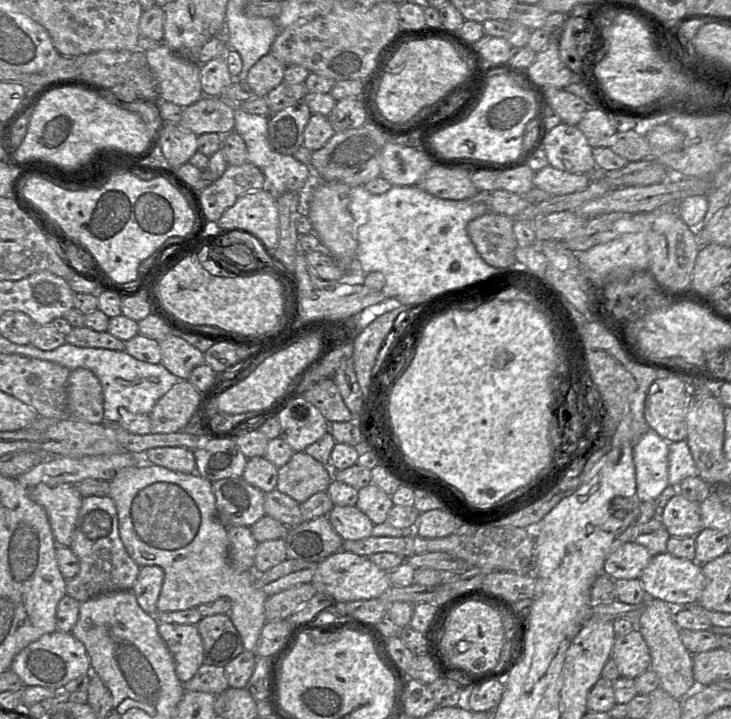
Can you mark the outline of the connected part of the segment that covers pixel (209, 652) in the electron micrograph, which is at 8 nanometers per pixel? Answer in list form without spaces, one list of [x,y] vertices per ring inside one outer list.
[[[227,613],[202,617],[197,629],[203,641],[204,664],[224,667],[244,651],[241,635]]]

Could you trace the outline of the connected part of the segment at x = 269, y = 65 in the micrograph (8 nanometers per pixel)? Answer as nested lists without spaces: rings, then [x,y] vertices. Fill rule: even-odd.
[[[271,53],[262,56],[248,71],[246,83],[256,96],[266,97],[284,77],[285,65]]]

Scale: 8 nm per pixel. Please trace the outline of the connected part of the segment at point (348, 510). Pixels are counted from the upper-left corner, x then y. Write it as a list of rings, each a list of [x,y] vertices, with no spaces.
[[[334,505],[327,517],[343,541],[361,540],[372,535],[374,524],[356,505]]]

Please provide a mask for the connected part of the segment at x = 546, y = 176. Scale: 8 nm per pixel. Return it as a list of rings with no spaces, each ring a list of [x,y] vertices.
[[[550,165],[535,172],[533,178],[534,187],[556,196],[582,191],[589,183],[589,175],[568,173]]]

